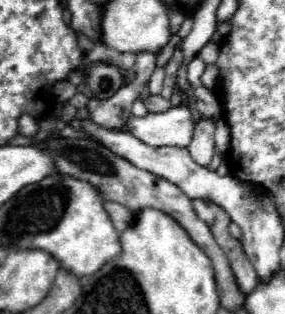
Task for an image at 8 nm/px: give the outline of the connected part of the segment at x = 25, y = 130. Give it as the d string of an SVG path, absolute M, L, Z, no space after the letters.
M27 114L21 116L21 120L19 120L19 132L23 136L33 136L37 132L37 120L31 118L31 116L27 116Z

